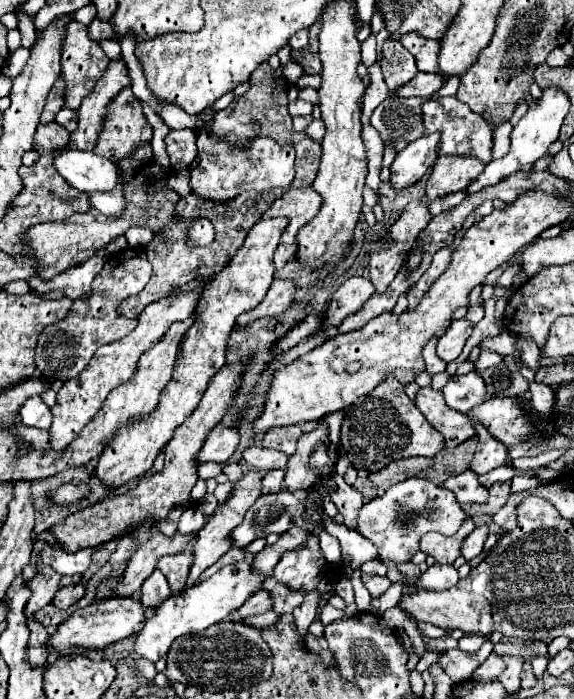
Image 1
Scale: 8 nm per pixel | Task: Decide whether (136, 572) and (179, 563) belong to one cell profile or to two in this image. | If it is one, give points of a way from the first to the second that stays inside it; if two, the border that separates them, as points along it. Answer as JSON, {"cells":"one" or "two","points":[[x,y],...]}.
{"cells":"two","points":[[157,569],[157,563],[160,561],[160,558],[188,550]]}

